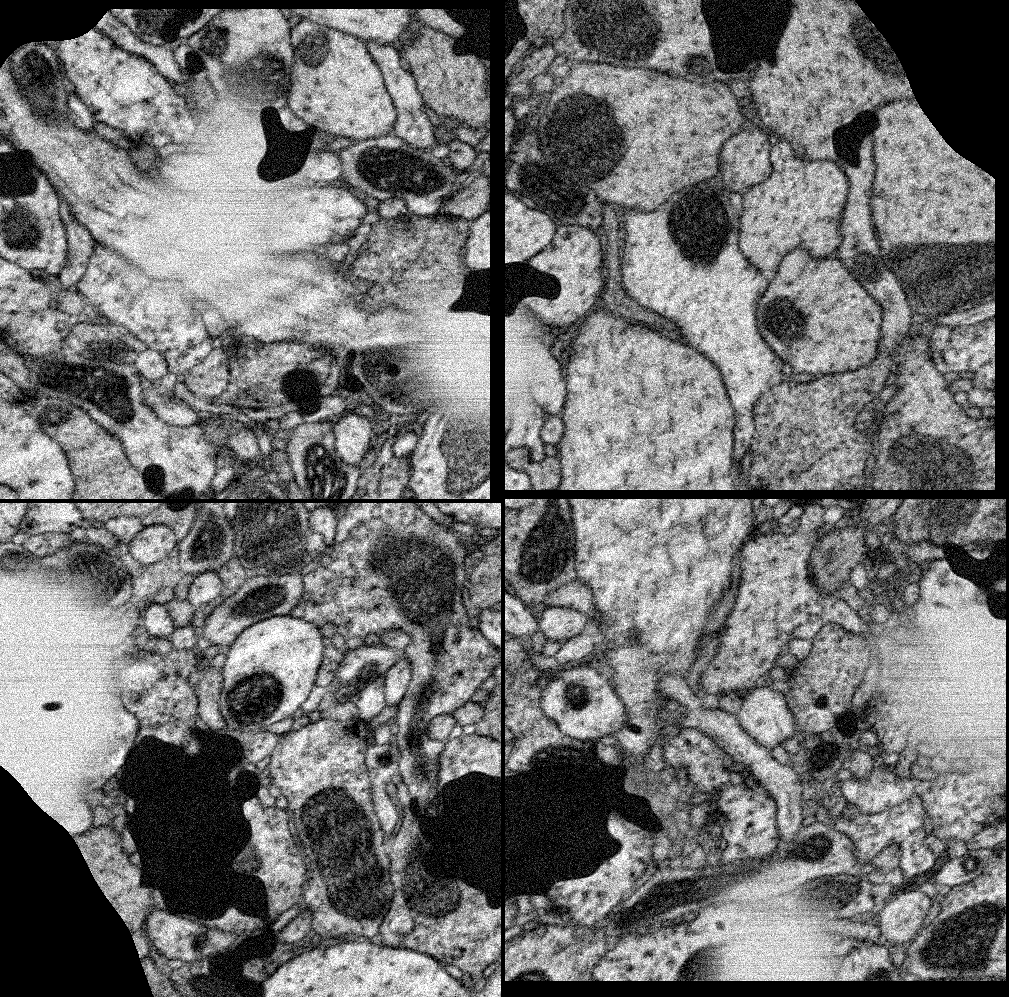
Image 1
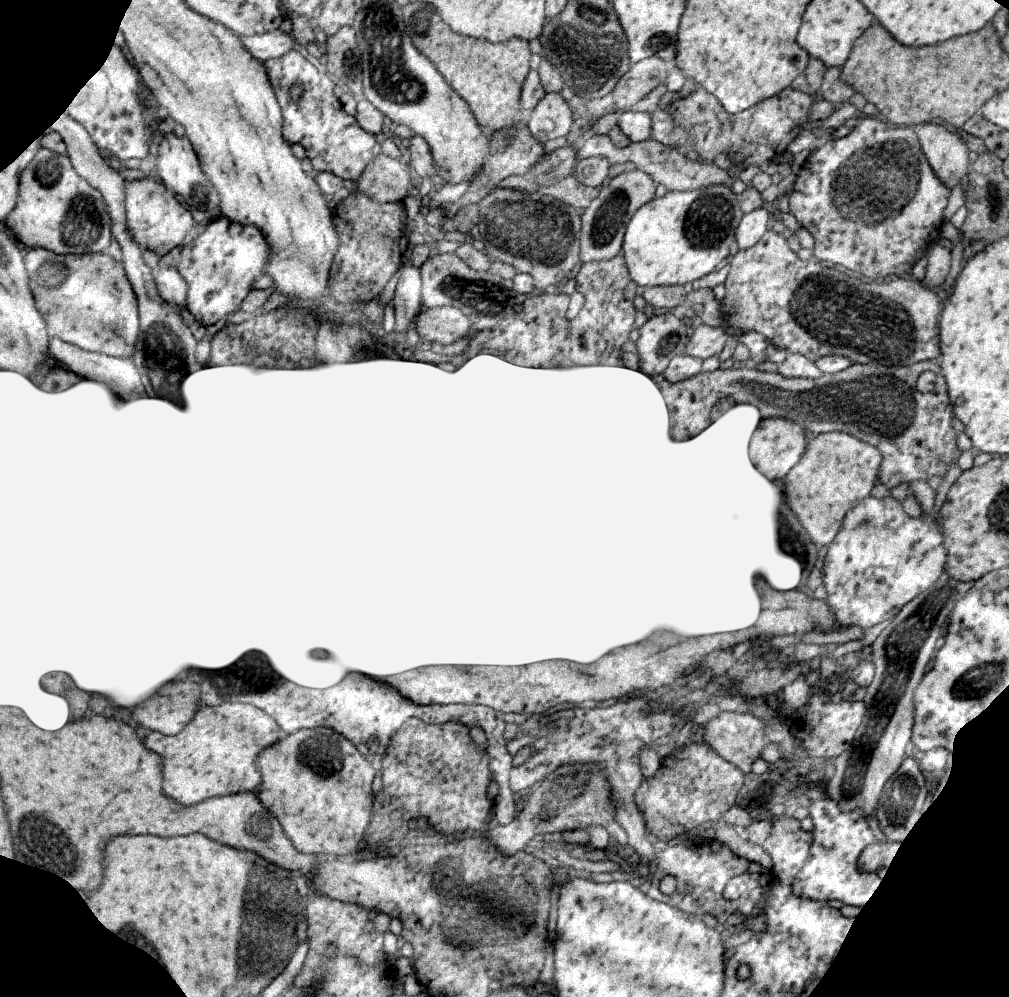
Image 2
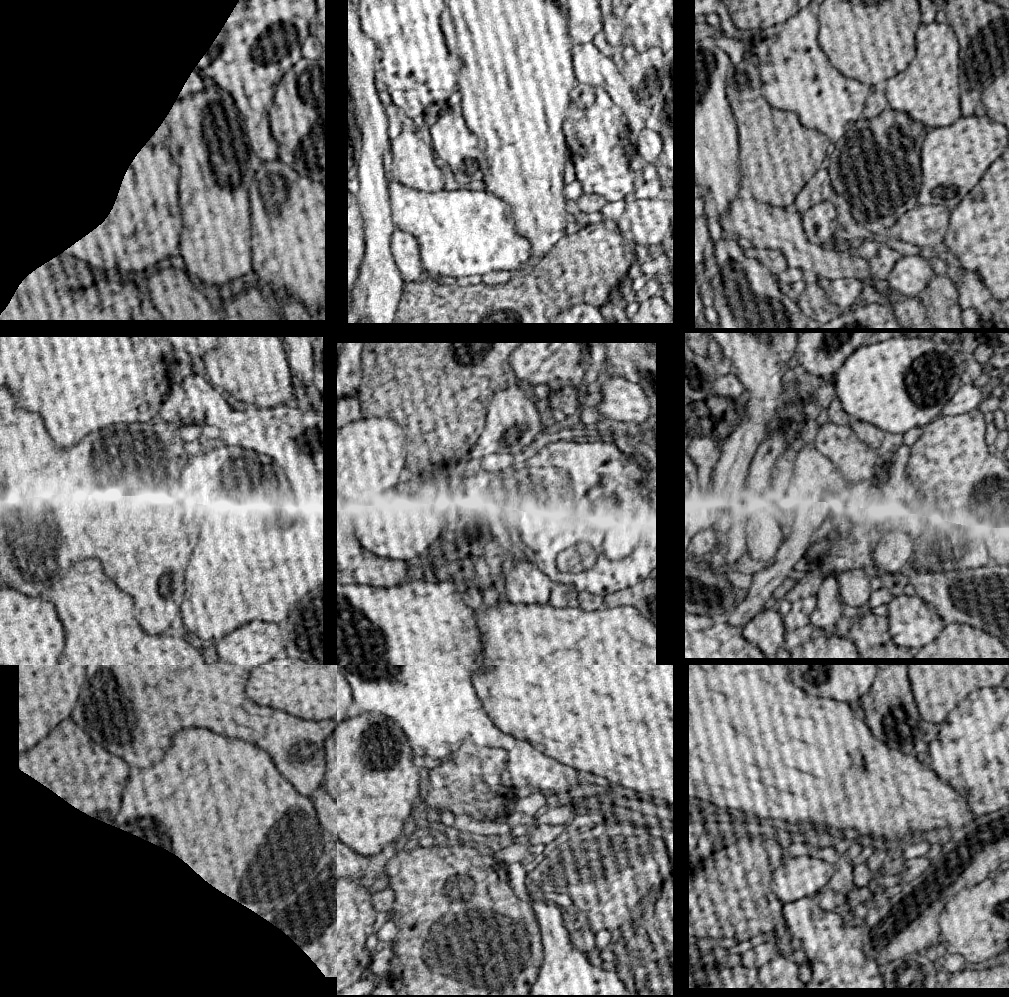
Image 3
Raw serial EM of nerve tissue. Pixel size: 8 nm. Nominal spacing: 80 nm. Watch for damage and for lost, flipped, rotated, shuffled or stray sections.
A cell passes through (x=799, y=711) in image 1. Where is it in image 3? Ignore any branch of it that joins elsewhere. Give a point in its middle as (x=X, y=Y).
(x=727, y=894)

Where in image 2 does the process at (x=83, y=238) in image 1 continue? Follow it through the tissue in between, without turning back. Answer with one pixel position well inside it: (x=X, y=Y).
(x=270, y=46)

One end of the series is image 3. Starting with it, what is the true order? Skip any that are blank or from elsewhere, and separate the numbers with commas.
3, 2, 1

